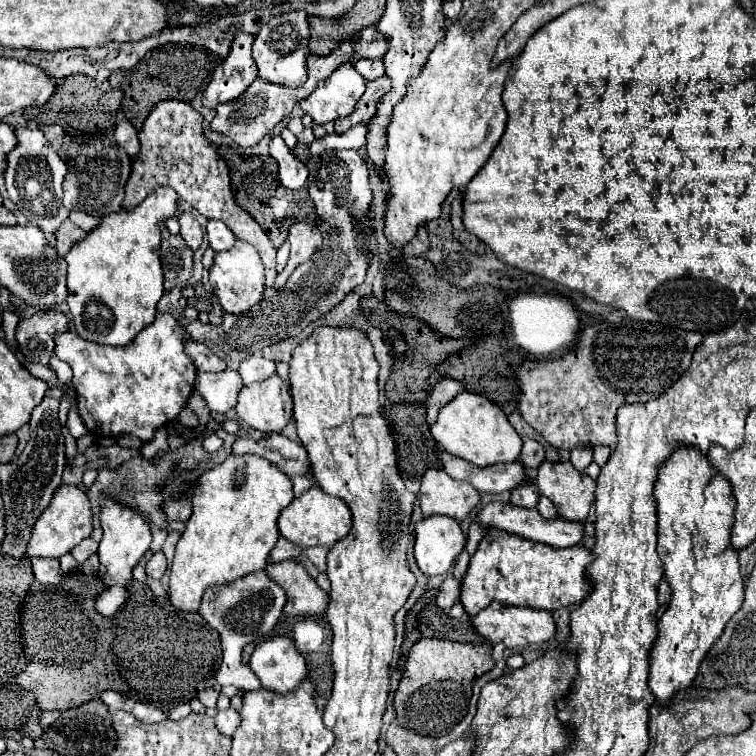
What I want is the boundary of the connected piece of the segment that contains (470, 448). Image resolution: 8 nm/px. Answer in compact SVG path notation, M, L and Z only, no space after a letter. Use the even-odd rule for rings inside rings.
M462 391L458 397L454 397L450 403L446 403L440 413L438 421L430 429L434 441L442 445L450 455L460 457L476 467L488 467L496 463L512 463L520 457L522 439L510 425L504 411L490 403L482 395L474 395L468 391Z

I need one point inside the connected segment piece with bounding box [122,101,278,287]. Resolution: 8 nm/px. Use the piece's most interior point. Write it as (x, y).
(173, 151)

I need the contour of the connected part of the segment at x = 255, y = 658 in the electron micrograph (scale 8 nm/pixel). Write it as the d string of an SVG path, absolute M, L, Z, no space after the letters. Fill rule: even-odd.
M286 635L258 643L248 665L258 675L264 689L282 695L296 689L308 675L302 653L296 649L294 639Z

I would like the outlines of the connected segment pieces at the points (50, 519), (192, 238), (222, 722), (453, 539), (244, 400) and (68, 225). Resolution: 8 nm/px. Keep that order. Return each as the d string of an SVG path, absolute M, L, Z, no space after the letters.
M62 485L56 489L46 511L38 517L34 531L32 531L32 539L26 549L26 555L58 559L64 553L68 553L72 547L76 547L82 539L90 537L90 533L92 533L92 503L86 491L78 485Z
M182 213L180 217L178 217L178 221L180 221L180 235L182 235L182 239L186 241L186 245L192 249L192 251L196 251L198 247L200 247L200 243L202 243L202 229L200 229L200 223L194 219L194 215L190 215L190 213Z
M230 707L226 711L218 711L218 715L214 717L214 721L216 721L216 727L218 727L218 731L222 735L232 737L234 731L238 729L238 725L240 725L240 713Z
M432 515L416 523L414 557L422 573L444 575L466 547L466 535L452 517Z
M278 375L266 379L264 383L254 383L238 393L236 419L264 433L282 433L292 417L292 401L288 387Z
M64 221L64 223L60 225L58 233L56 233L56 251L64 257L64 255L70 251L70 247L72 247L76 241L84 239L84 237L86 237L86 231L84 231L84 229L80 229L78 225L74 225L72 221Z

